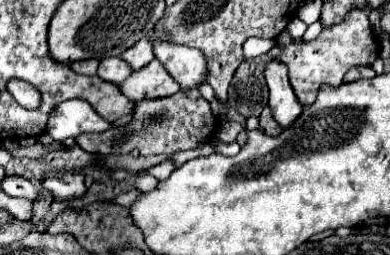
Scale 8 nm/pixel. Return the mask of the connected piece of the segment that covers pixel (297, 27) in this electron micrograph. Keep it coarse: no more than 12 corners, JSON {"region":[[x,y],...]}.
{"region":[[293,17],[287,25],[287,31],[293,39],[303,37],[307,31],[299,17]]}

